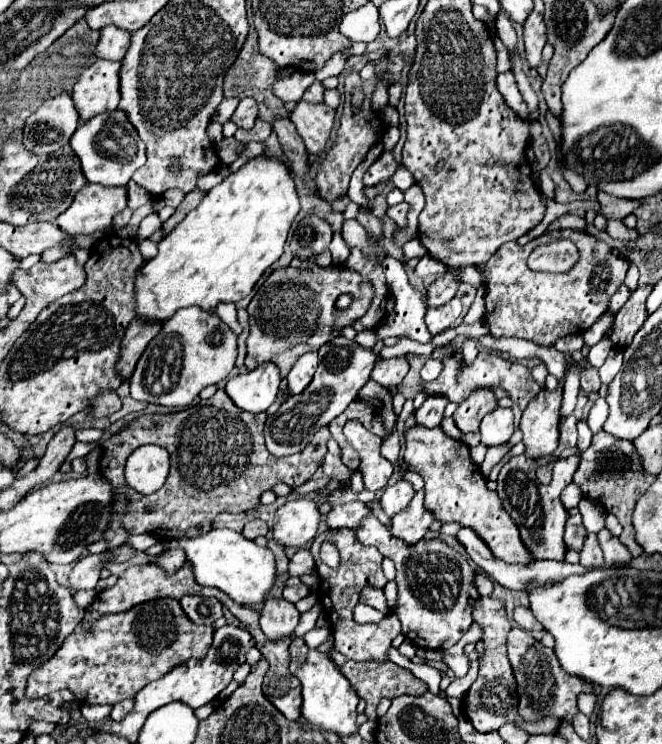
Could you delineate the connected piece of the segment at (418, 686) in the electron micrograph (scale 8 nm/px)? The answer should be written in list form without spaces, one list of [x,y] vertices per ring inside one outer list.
[[[333,650],[329,654],[335,664],[341,668],[341,672],[345,674],[345,678],[353,684],[353,688],[357,690],[357,696],[363,698],[367,702],[365,706],[365,716],[369,720],[377,720],[377,704],[381,698],[397,698],[401,694],[411,694],[411,696],[417,696],[417,694],[423,694],[427,690],[427,684],[423,684],[421,680],[417,680],[409,670],[405,668],[399,668],[397,664],[393,662],[355,662],[355,660],[349,660],[349,658],[343,658],[343,654],[339,654],[337,650]]]

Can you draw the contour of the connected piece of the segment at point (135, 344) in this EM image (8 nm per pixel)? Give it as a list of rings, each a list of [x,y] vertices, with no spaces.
[[[133,320],[127,326],[125,336],[121,340],[121,354],[119,354],[119,360],[117,360],[117,366],[115,366],[117,374],[123,380],[127,380],[133,374],[137,360],[141,358],[143,350],[157,336],[159,330],[161,330],[161,324],[147,326],[145,322],[139,322],[139,320]]]

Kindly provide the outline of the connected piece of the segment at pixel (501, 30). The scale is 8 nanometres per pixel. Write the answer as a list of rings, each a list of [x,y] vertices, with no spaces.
[[[499,12],[497,14],[497,20],[495,20],[495,26],[497,26],[497,36],[501,38],[501,42],[509,48],[509,50],[513,50],[513,46],[515,46],[515,30],[513,30],[513,24],[511,24],[511,20],[503,14],[503,12]]]

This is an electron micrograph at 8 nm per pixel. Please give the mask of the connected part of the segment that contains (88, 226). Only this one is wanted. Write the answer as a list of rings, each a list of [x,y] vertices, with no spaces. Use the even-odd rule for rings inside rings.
[[[85,184],[83,190],[73,198],[73,204],[57,216],[55,224],[69,236],[87,236],[93,232],[111,232],[111,222],[117,212],[121,212],[127,206],[127,194],[125,188],[105,188],[95,184]]]

